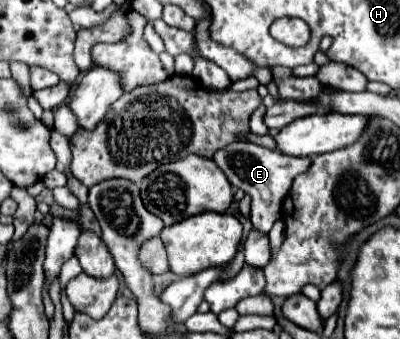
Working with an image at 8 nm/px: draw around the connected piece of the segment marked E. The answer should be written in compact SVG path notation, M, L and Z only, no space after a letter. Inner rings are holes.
M235 141L221 147L215 151L213 161L227 175L235 189L243 189L247 195L251 195L251 223L253 229L263 235L267 235L271 227L281 219L281 203L291 187L291 181L305 167L309 167L309 159L289 159L273 149L249 141Z

